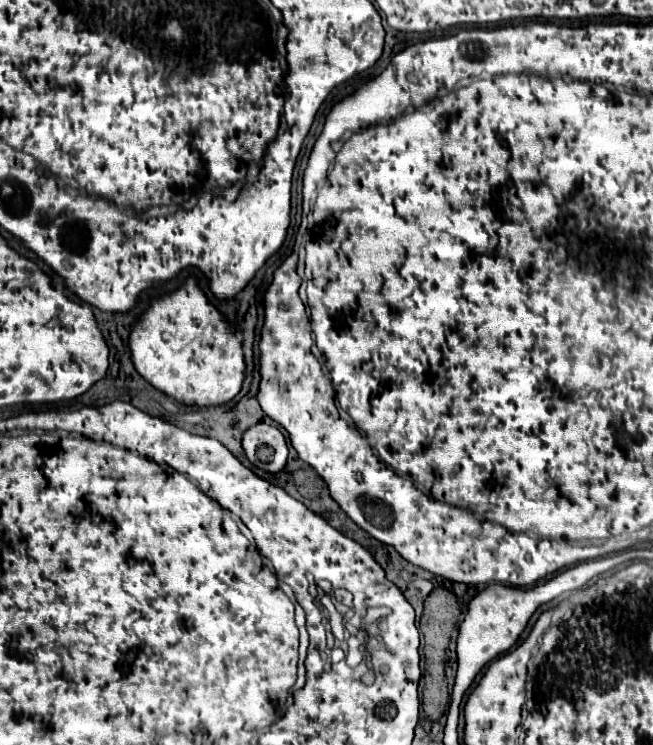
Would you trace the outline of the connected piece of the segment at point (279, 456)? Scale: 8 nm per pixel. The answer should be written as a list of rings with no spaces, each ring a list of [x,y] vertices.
[[[254,424],[244,432],[242,446],[246,458],[260,470],[270,474],[280,472],[286,466],[288,446],[284,434],[270,424]]]

